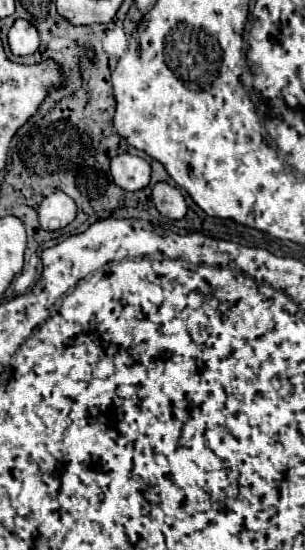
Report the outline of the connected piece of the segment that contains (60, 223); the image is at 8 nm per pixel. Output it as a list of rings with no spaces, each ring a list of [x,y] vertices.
[[[56,192],[44,198],[38,214],[44,230],[62,230],[76,218],[76,202],[64,192]]]

